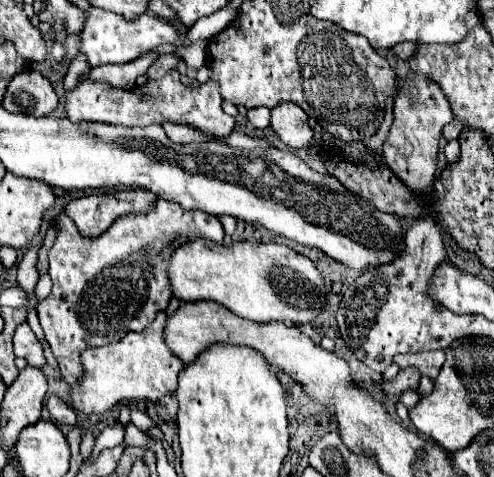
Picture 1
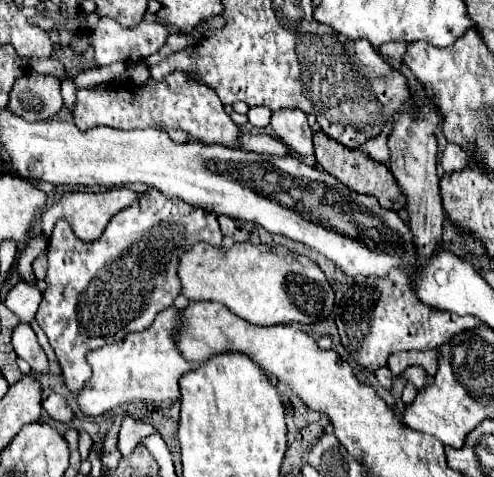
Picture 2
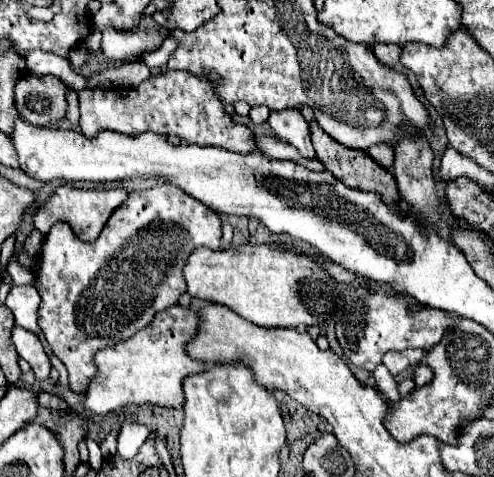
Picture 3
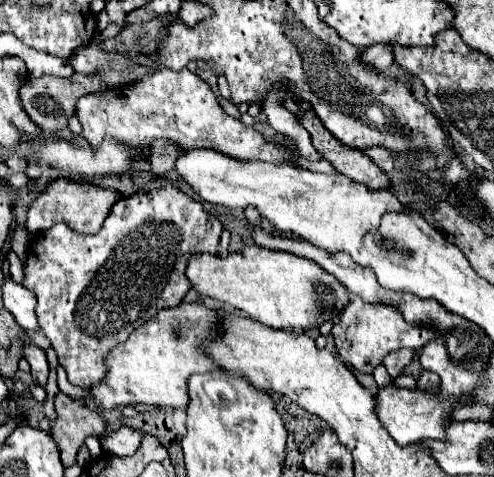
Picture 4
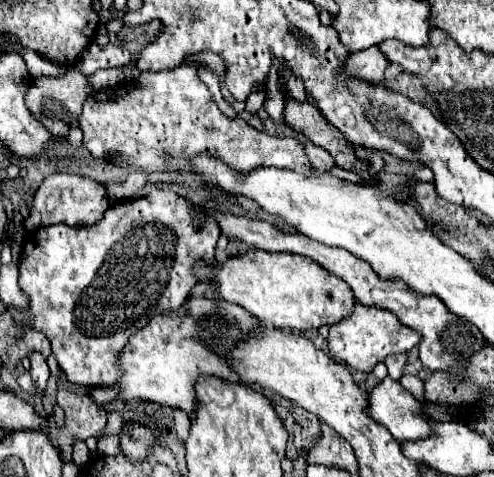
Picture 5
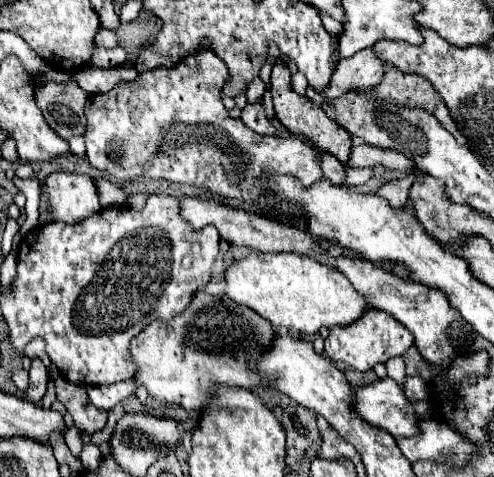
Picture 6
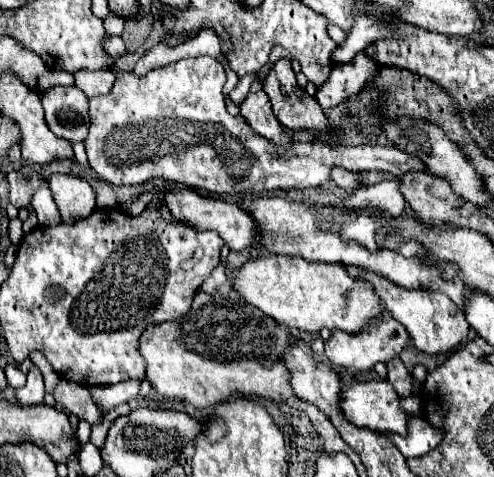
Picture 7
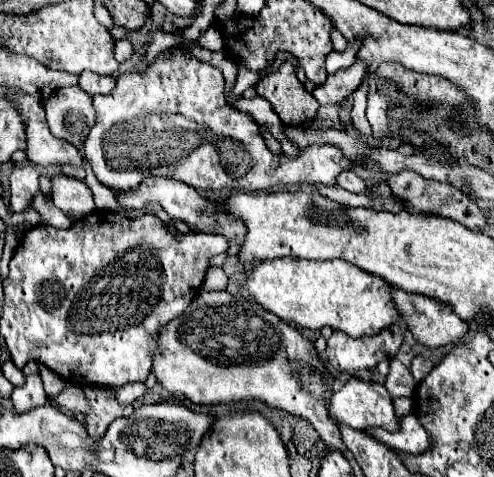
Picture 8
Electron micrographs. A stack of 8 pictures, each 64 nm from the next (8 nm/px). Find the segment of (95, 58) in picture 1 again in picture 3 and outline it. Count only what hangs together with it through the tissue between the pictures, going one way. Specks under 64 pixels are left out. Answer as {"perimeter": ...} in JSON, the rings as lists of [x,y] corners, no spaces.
{"perimeter":[[[108,28],[102,32],[102,52],[108,62],[124,62],[140,58],[162,44],[162,32],[122,32]]]}

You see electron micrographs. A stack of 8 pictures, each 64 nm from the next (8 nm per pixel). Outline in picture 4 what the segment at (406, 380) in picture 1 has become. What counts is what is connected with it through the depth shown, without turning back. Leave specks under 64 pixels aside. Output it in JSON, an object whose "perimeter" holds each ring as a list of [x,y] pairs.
{"perimeter":[[[424,370],[424,372],[420,374],[420,378],[418,378],[418,388],[424,390],[424,392],[428,392],[428,394],[430,394],[430,392],[436,394],[436,390],[440,388],[440,376],[434,374],[434,372]]]}

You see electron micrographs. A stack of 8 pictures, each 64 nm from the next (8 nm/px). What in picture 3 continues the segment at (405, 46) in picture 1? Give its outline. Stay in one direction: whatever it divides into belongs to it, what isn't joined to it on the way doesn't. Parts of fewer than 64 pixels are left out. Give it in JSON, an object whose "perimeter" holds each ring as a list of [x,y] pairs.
{"perimeter":[[[374,44],[372,52],[374,52],[376,60],[388,68],[396,66],[400,60],[400,46],[396,46],[396,44]]]}

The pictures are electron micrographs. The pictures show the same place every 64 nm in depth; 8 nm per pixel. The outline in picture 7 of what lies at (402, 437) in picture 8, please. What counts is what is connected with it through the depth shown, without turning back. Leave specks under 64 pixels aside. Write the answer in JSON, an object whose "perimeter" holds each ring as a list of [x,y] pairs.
{"perimeter":[[[410,416],[408,418],[408,434],[400,436],[400,434],[388,434],[384,432],[386,438],[392,440],[392,444],[406,456],[424,456],[428,454],[432,448],[436,448],[442,440],[442,432],[432,428],[424,418],[418,416]]]}

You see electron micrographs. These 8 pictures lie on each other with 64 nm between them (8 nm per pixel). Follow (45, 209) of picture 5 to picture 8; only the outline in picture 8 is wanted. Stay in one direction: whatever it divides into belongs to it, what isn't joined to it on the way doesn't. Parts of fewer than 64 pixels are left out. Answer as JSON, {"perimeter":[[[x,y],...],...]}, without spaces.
{"perimeter":[[[58,174],[52,178],[52,202],[68,218],[80,220],[96,210],[94,198],[86,182]]]}

